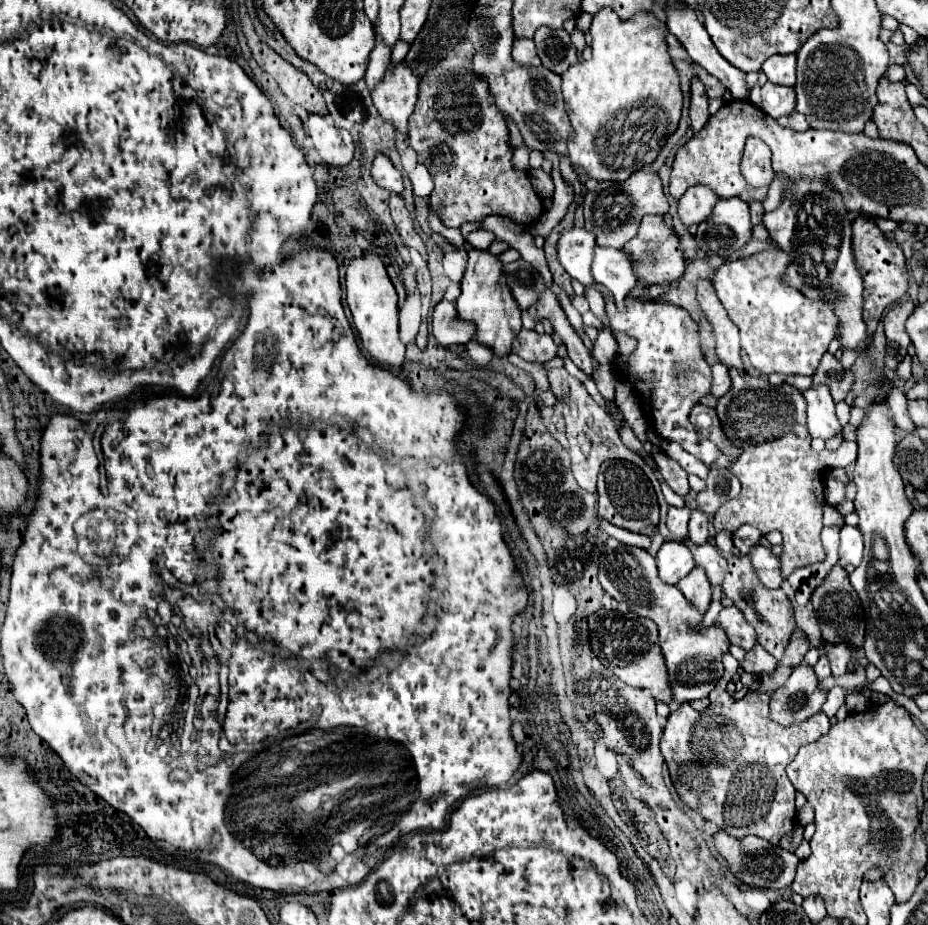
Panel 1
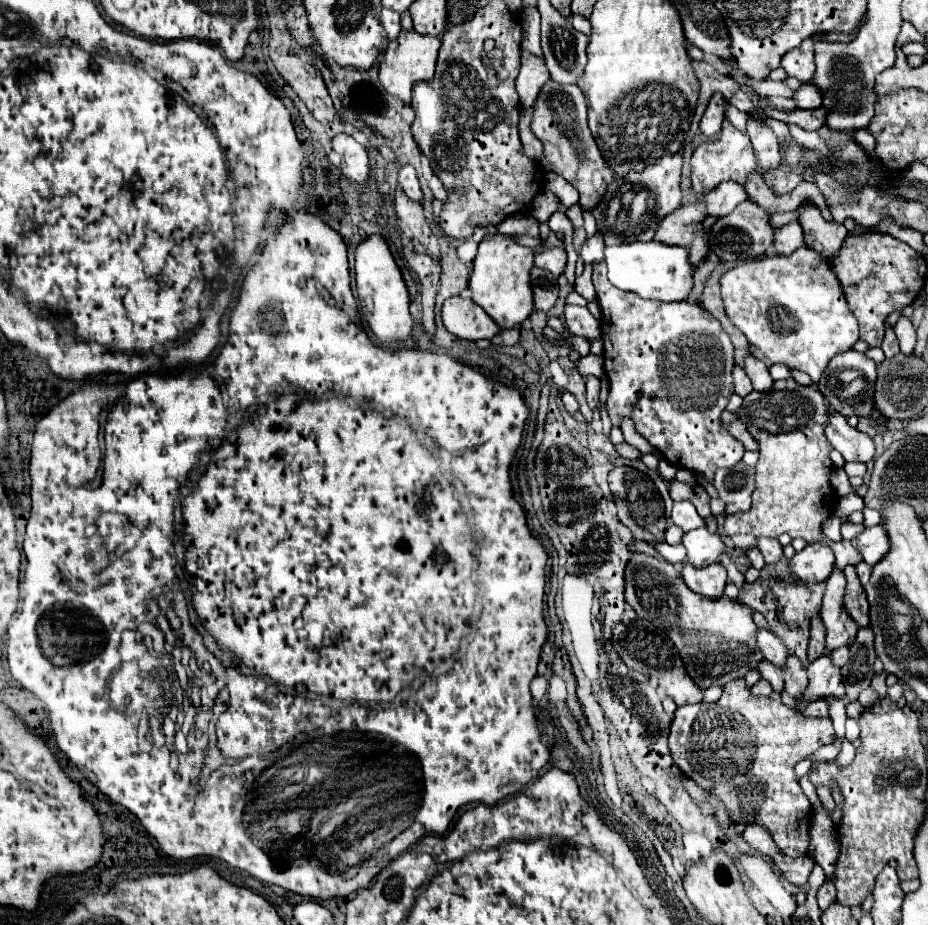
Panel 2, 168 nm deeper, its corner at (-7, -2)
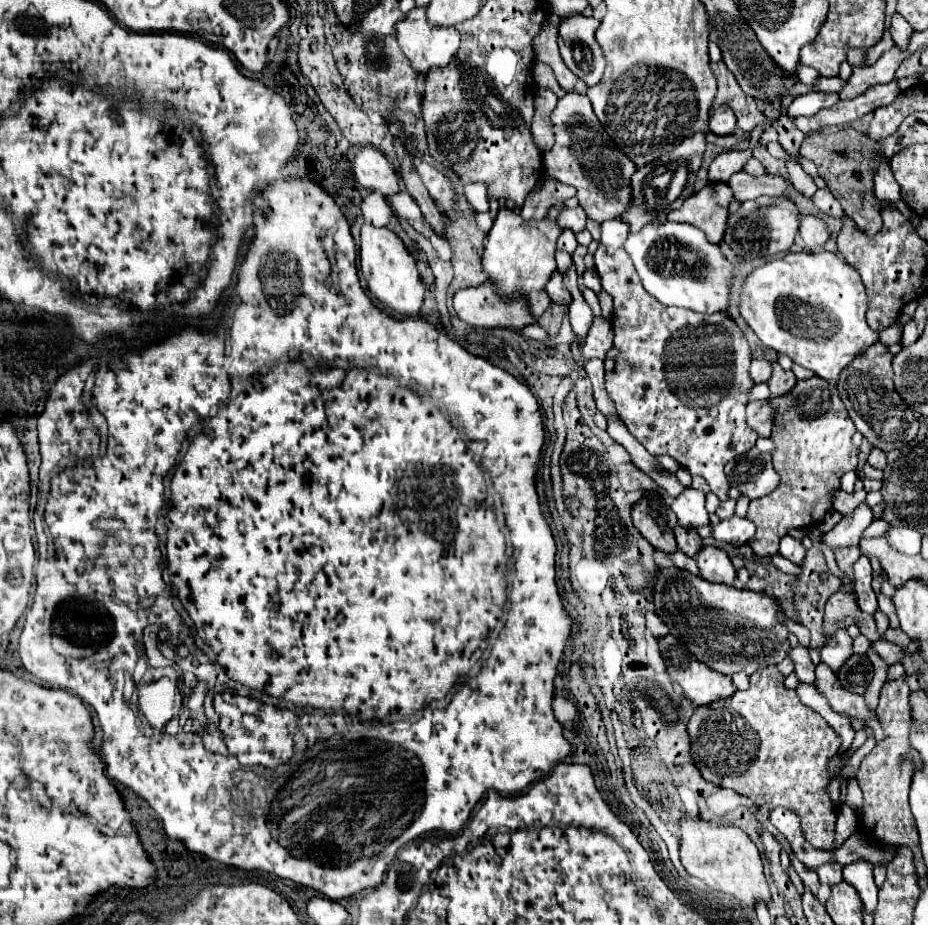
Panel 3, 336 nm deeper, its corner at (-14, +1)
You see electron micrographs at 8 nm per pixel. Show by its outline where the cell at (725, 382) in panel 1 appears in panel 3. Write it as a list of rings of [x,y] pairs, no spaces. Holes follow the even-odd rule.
[[[764,357],[754,359],[752,365],[750,365],[750,375],[752,375],[754,383],[762,383],[762,381],[770,379],[770,375],[772,375],[772,363],[768,359],[764,359]]]

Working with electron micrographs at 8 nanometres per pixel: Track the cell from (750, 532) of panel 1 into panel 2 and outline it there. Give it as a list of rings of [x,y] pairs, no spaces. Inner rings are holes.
[[[759,536],[757,538],[757,548],[763,554],[763,558],[765,558],[767,564],[777,562],[781,558],[781,554],[783,554],[781,544],[775,538],[767,538],[767,536]]]

